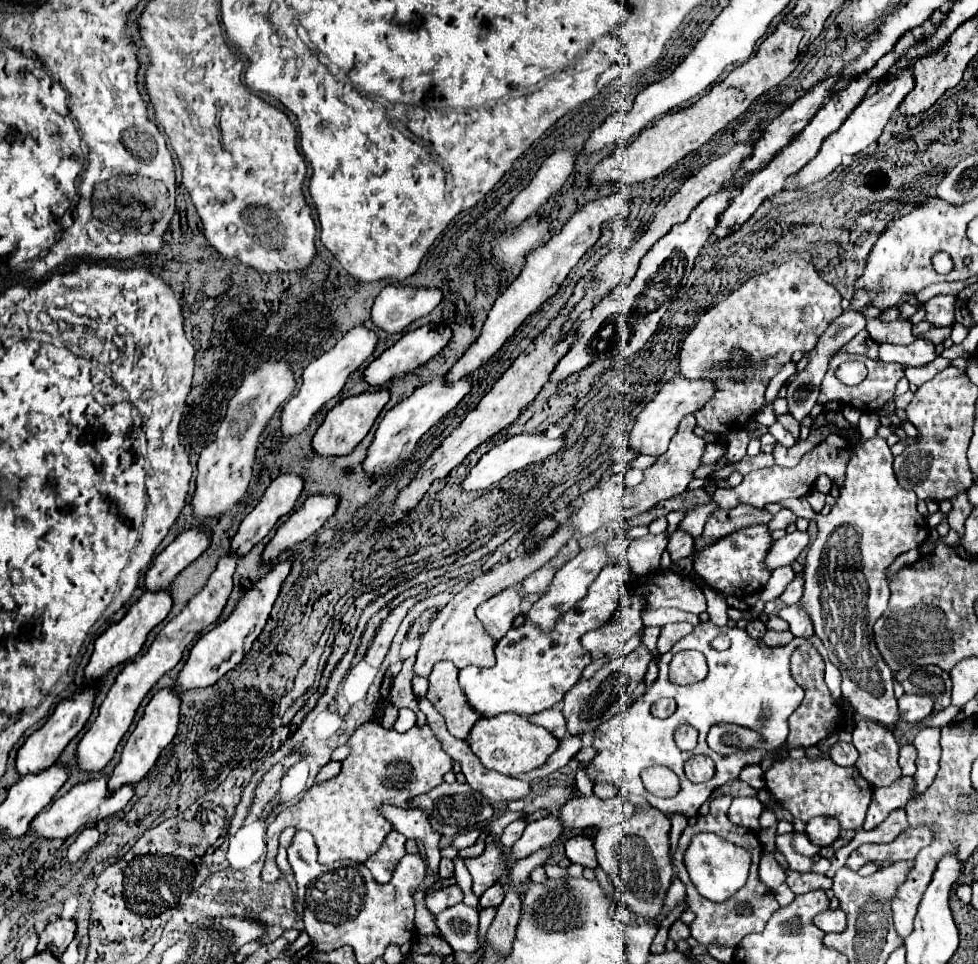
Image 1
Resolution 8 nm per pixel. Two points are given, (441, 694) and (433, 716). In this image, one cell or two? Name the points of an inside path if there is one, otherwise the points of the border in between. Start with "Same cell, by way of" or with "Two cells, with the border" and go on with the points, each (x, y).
Two cells, with the border (426, 696), (426, 699), (434, 705), (436, 711), (444, 717), (448, 731), (456, 739), (466, 740)

